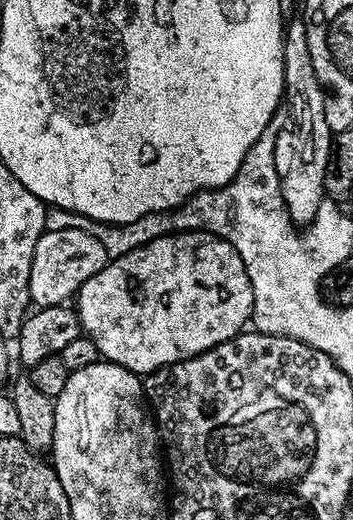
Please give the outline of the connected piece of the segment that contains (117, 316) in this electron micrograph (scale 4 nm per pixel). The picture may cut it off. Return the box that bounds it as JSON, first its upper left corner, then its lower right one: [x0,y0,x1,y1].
[74,230,253,376]

